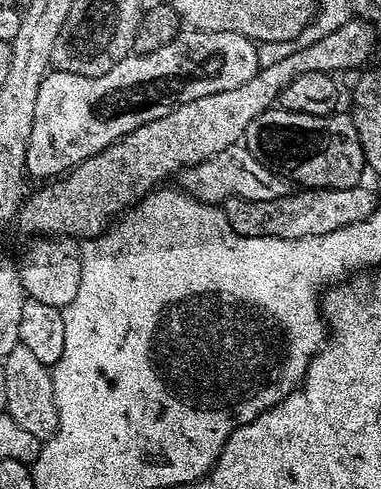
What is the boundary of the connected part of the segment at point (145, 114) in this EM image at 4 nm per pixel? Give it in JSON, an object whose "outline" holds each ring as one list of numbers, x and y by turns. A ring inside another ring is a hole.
{"outline":[[186,29,179,33,168,45,164,45,164,49,156,49,156,53,148,53,147,55,136,55,132,53,124,61,120,61,120,65,116,65,116,69,108,69,108,73,104,73,100,77,80,77,72,73,51,70,49,73,43,75,42,84,38,87,38,92,36,93,34,120,30,126,30,136,26,142,26,153,24,156,24,166,27,176,34,178,35,175,36,178,42,179,38,181,50,181,55,177,61,177,77,163,84,162,88,157,100,153,108,145,115,143,117,139,122,139,128,133,140,129,140,125,144,125,148,121,156,121,156,117,164,117,164,113,172,113,172,109,176,109,180,104,187,103,188,101,196,101,196,97,208,97,208,93,224,93,224,89,236,89,236,85,244,85,244,81,251,79,260,69,257,50,259,51,259,48,256,46,254,40,244,37,240,33]]}

